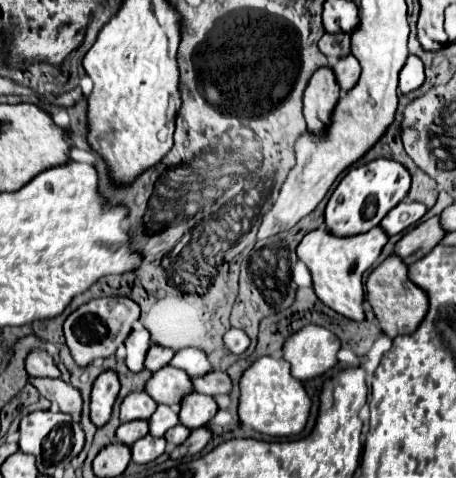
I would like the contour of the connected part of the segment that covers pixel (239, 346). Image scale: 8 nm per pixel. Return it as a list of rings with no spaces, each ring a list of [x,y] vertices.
[[[231,329],[229,333],[225,333],[223,341],[225,341],[225,347],[227,347],[233,355],[245,353],[247,347],[249,347],[249,343],[251,343],[249,337],[247,337],[243,331],[237,331],[237,329]]]

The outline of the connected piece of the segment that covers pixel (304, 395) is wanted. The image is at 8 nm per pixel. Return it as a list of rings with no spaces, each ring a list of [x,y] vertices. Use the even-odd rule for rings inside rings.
[[[261,357],[241,377],[239,419],[243,425],[251,425],[255,431],[271,437],[295,437],[299,435],[311,415],[313,401],[303,387],[303,381],[291,375],[291,365],[285,359]]]

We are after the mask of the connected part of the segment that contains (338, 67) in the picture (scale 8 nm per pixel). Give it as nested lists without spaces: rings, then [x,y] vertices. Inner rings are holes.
[[[347,55],[347,57],[341,57],[333,65],[333,73],[335,73],[335,79],[341,87],[341,93],[347,93],[349,89],[353,89],[357,85],[359,75],[361,75],[361,65],[353,55]]]

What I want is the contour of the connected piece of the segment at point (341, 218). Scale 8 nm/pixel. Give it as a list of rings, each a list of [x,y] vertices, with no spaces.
[[[375,159],[367,165],[351,169],[337,189],[333,191],[327,209],[325,209],[325,225],[337,237],[351,237],[361,235],[361,231],[369,231],[381,223],[381,219],[401,203],[411,189],[411,175],[409,171],[389,159]]]

